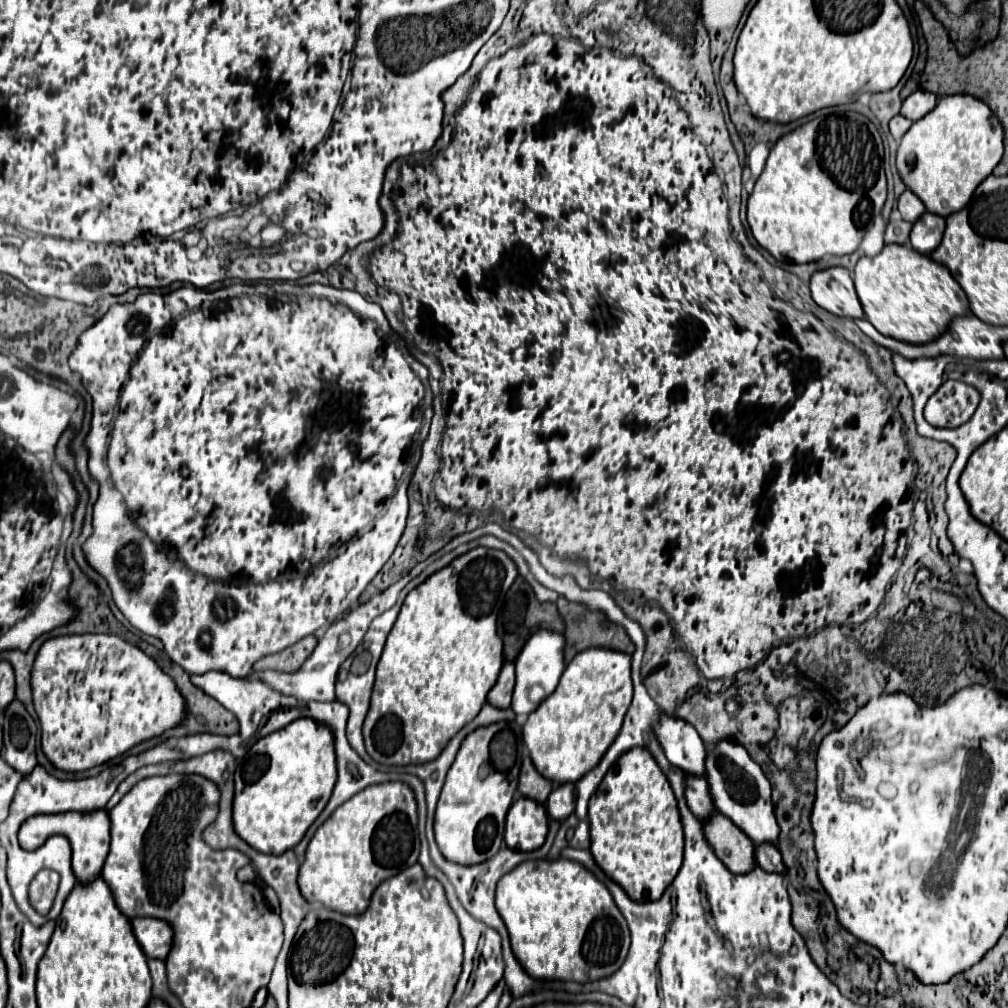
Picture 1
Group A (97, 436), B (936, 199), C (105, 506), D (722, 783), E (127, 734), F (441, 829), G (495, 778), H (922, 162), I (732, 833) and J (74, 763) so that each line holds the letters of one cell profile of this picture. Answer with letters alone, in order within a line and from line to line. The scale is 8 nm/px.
A C
B H
D
E J
F G
I

